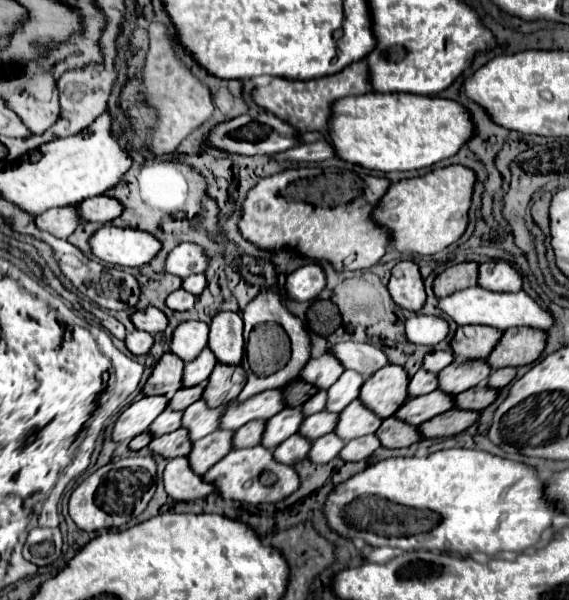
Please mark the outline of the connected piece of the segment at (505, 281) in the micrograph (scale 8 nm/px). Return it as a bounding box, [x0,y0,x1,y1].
[478,261,522,293]

